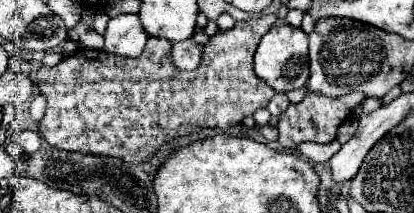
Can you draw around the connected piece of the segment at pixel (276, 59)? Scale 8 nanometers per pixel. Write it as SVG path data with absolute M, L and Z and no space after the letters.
M277 20L273 28L261 38L259 48L255 52L255 72L261 80L265 80L275 92L287 92L303 88L309 80L309 54L307 54L307 34L301 28L287 24L285 20Z

